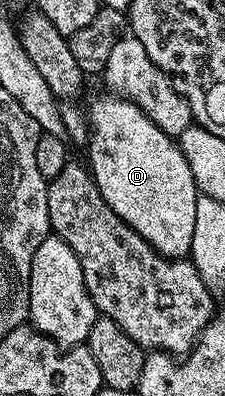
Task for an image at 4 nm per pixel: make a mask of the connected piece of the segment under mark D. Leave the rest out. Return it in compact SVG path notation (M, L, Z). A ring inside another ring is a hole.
M119 97L116 102L96 102L86 112L86 126L96 135L88 142L88 159L86 165L96 181L96 187L102 192L106 204L118 212L118 216L146 244L150 244L163 258L188 258L191 252L192 212L194 201L194 183L190 164L185 162L184 153L180 151L179 141L171 138L142 108Z

